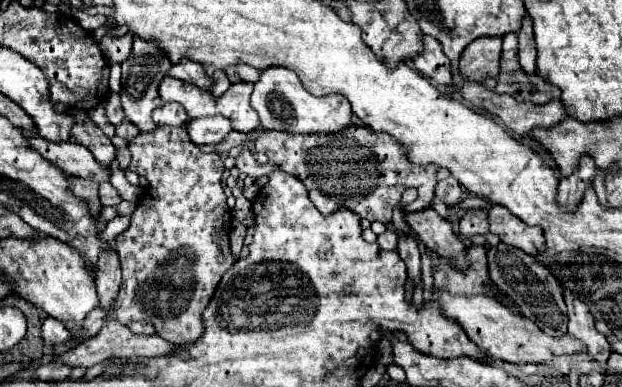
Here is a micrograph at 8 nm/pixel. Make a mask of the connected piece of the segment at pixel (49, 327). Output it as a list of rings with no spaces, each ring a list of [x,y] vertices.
[[[47,318],[43,322],[43,340],[45,340],[45,344],[55,346],[55,344],[69,342],[71,336],[69,336],[69,330],[65,328],[65,324],[61,324],[57,318]]]

